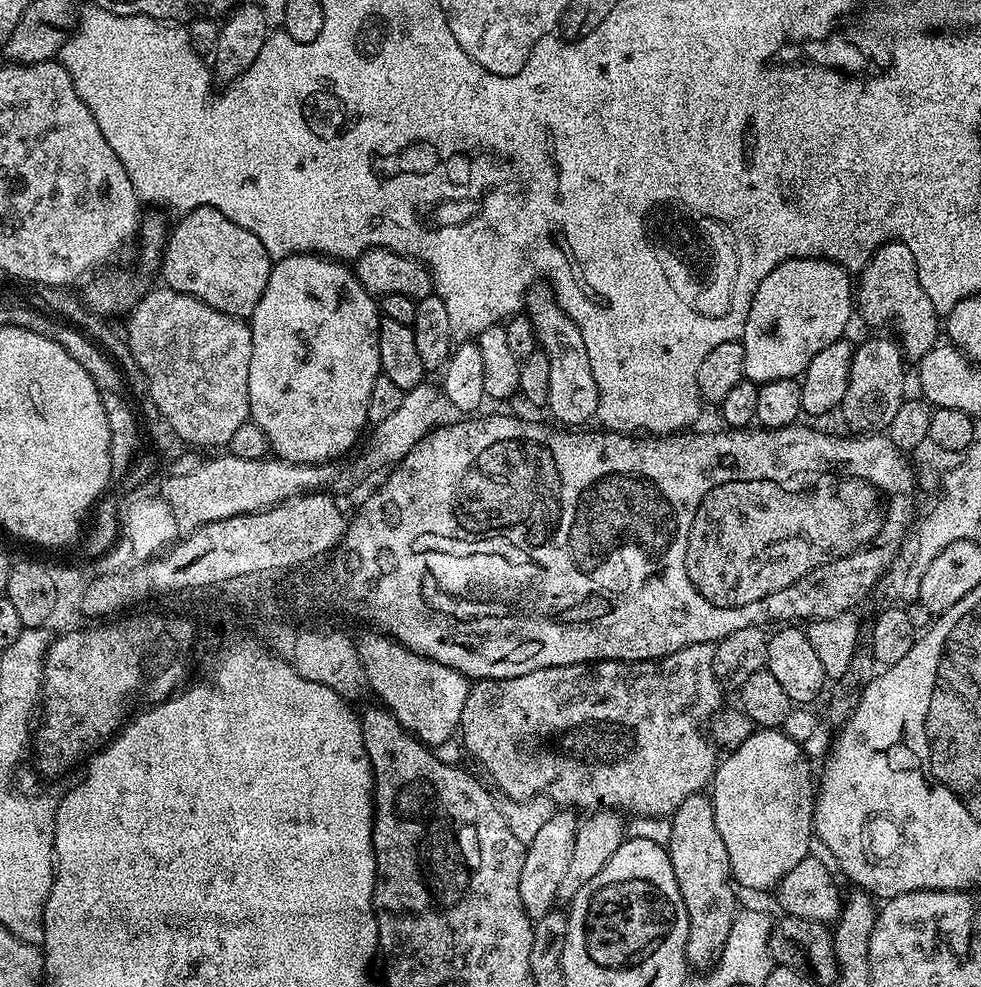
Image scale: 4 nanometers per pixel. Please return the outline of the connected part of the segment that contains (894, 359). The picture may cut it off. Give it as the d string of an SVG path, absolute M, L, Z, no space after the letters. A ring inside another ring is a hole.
M876 334L873 340L864 340L855 345L850 366L850 382L846 386L846 398L842 398L838 409L839 415L844 415L844 420L849 424L851 431L856 434L880 434L887 429L890 422L894 422L894 414L898 406L906 398L904 392L904 364L905 357L902 349L895 339L887 340L887 335Z

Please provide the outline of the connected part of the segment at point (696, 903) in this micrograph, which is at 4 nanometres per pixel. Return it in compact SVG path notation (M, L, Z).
M701 794L686 798L682 806L672 814L672 833L667 844L668 857L674 866L674 878L678 878L678 890L684 899L688 915L688 941L686 942L686 958L693 969L708 970L720 958L727 936L734 926L738 907L736 907L737 885L732 879L730 858L726 854L726 845L722 843L722 834L718 834L718 826L714 822L714 806L707 795Z

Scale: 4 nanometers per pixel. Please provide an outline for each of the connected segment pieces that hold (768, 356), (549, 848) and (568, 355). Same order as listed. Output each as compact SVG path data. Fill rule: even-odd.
M814 256L774 266L762 278L746 318L742 337L745 377L757 386L803 377L810 358L841 339L852 316L854 320L854 280L848 276L849 269L841 264Z
M572 810L553 811L534 842L526 845L522 862L522 878L518 878L518 894L522 894L522 906L532 921L537 922L548 912L553 911L560 895L562 878L570 866L570 858L574 854L574 838L578 827L577 813Z
M550 290L528 292L526 315L532 322L532 329L536 331L539 351L550 358L550 394L546 408L547 411L552 411L551 419L564 426L587 425L584 423L588 419L591 421L596 415L598 386L594 382L594 370L590 370L586 342L582 342L582 330L578 330L575 322L560 309L556 295Z

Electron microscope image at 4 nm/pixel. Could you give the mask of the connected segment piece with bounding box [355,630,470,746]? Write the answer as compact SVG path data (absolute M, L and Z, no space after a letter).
M368 630L355 637L357 652L365 668L367 685L376 691L381 705L408 729L422 744L437 746L457 735L462 706L466 706L469 677L450 666L442 666L425 656L411 652L406 646L380 630Z

